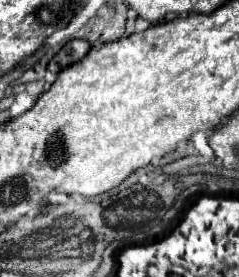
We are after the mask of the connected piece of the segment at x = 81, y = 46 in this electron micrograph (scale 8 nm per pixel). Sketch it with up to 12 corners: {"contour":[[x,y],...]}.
{"contour":[[70,40],[58,50],[58,70],[82,60],[90,50],[86,40]]}

